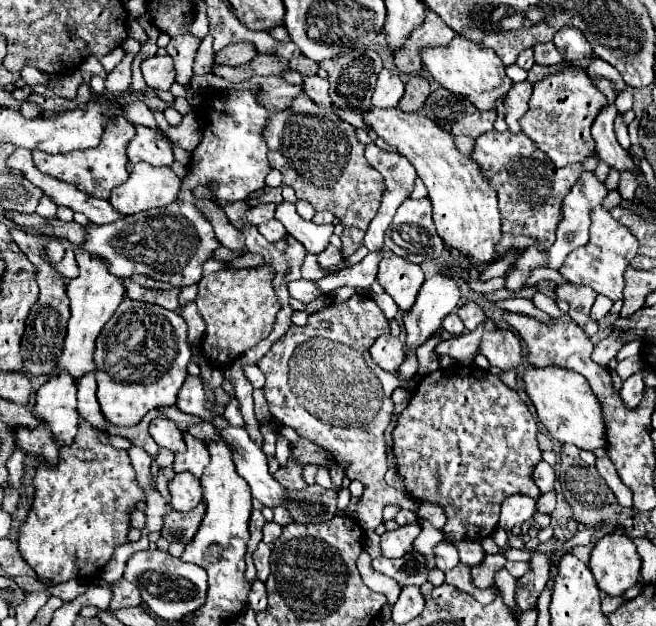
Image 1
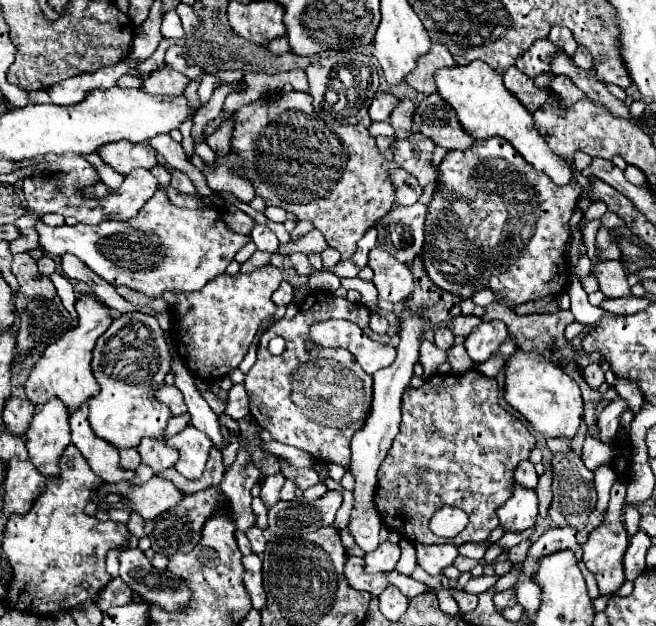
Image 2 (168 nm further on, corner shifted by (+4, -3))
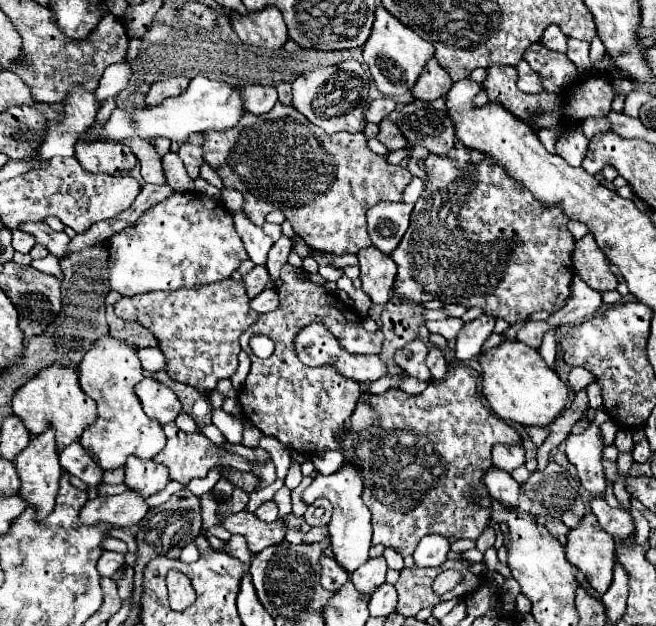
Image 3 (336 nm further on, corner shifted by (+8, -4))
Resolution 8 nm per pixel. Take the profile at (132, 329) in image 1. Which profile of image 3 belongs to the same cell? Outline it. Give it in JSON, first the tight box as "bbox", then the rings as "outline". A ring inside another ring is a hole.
{"bbox":[80,333,166,469],"outline":[[[110,333],[106,337],[100,337],[100,341],[96,341],[96,345],[92,345],[92,349],[84,355],[82,363],[80,363],[80,387],[96,401],[98,405],[98,417],[96,421],[82,433],[82,445],[84,449],[92,455],[94,461],[98,461],[98,465],[102,469],[116,469],[122,467],[128,459],[128,455],[138,455],[140,459],[152,459],[158,451],[164,449],[166,445],[166,437],[162,431],[162,425],[158,421],[152,421],[140,405],[140,399],[134,393],[134,387],[144,379],[144,369],[140,365],[138,359],[138,347],[126,339],[118,339],[112,337]]]}

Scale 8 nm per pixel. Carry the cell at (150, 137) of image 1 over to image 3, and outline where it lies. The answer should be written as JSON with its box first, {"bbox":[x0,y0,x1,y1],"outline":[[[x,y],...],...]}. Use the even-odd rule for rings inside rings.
{"bbox":[76,141,138,175],"outline":[[[78,141],[76,157],[80,165],[90,173],[106,173],[106,175],[118,175],[124,169],[134,169],[138,163],[136,155],[128,149],[128,145],[102,141],[96,141],[92,145]]]}

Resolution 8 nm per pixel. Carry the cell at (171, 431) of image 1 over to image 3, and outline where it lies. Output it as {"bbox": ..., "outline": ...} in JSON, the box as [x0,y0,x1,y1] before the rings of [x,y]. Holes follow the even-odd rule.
{"bbox":[124,457,170,497],"outline":[[[128,457],[124,483],[128,487],[140,491],[140,495],[150,497],[156,491],[164,489],[168,481],[170,481],[170,477],[168,477],[168,469],[164,469],[164,465],[156,463],[154,459],[140,461],[140,457]]]}

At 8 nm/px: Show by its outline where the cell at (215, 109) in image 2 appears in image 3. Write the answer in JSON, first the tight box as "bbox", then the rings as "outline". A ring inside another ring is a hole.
{"bbox":[178,143,204,179],"outline":[[[182,143],[182,145],[180,145],[178,155],[180,155],[180,159],[184,161],[186,171],[188,171],[188,175],[190,175],[192,179],[198,177],[198,171],[200,171],[200,167],[202,167],[202,163],[204,163],[202,153],[204,153],[204,151],[202,151],[200,145],[192,145],[192,143]]]}

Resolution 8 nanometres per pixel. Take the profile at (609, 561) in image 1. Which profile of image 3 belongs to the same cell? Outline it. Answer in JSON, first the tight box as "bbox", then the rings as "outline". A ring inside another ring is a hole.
{"bbox":[566,513,616,595],"outline":[[[588,513],[576,529],[568,533],[566,559],[578,567],[590,585],[604,595],[612,583],[612,569],[616,563],[616,541],[610,533],[600,529],[596,517]]]}

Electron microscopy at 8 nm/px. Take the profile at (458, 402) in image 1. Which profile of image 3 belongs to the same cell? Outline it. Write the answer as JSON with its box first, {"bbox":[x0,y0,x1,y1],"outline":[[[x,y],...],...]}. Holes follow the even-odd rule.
{"bbox":[342,365,522,557],"outline":[[[458,365],[458,367],[450,367],[448,369],[448,377],[444,381],[430,381],[426,391],[422,391],[420,395],[408,395],[406,391],[402,389],[388,389],[386,393],[382,395],[372,395],[370,403],[372,407],[376,409],[376,413],[380,415],[380,425],[378,427],[372,427],[368,431],[362,431],[360,435],[356,433],[350,433],[350,429],[346,429],[346,433],[342,435],[342,451],[344,451],[344,461],[356,461],[362,469],[364,469],[364,479],[366,479],[366,489],[364,489],[364,501],[368,505],[368,509],[372,511],[372,527],[374,527],[374,535],[372,535],[372,545],[376,543],[382,543],[386,547],[396,547],[398,553],[402,553],[404,557],[406,555],[412,555],[420,537],[428,535],[428,533],[436,533],[436,535],[444,535],[450,543],[458,541],[458,539],[478,539],[482,535],[482,531],[486,529],[486,525],[490,523],[490,509],[492,509],[492,499],[490,499],[490,493],[482,481],[484,473],[492,467],[492,445],[498,445],[498,443],[504,443],[504,445],[522,445],[522,435],[512,427],[508,425],[506,421],[502,421],[500,417],[496,417],[492,411],[488,411],[484,405],[482,405],[482,397],[480,393],[476,393],[476,383],[480,383],[480,373],[468,365]]]}

